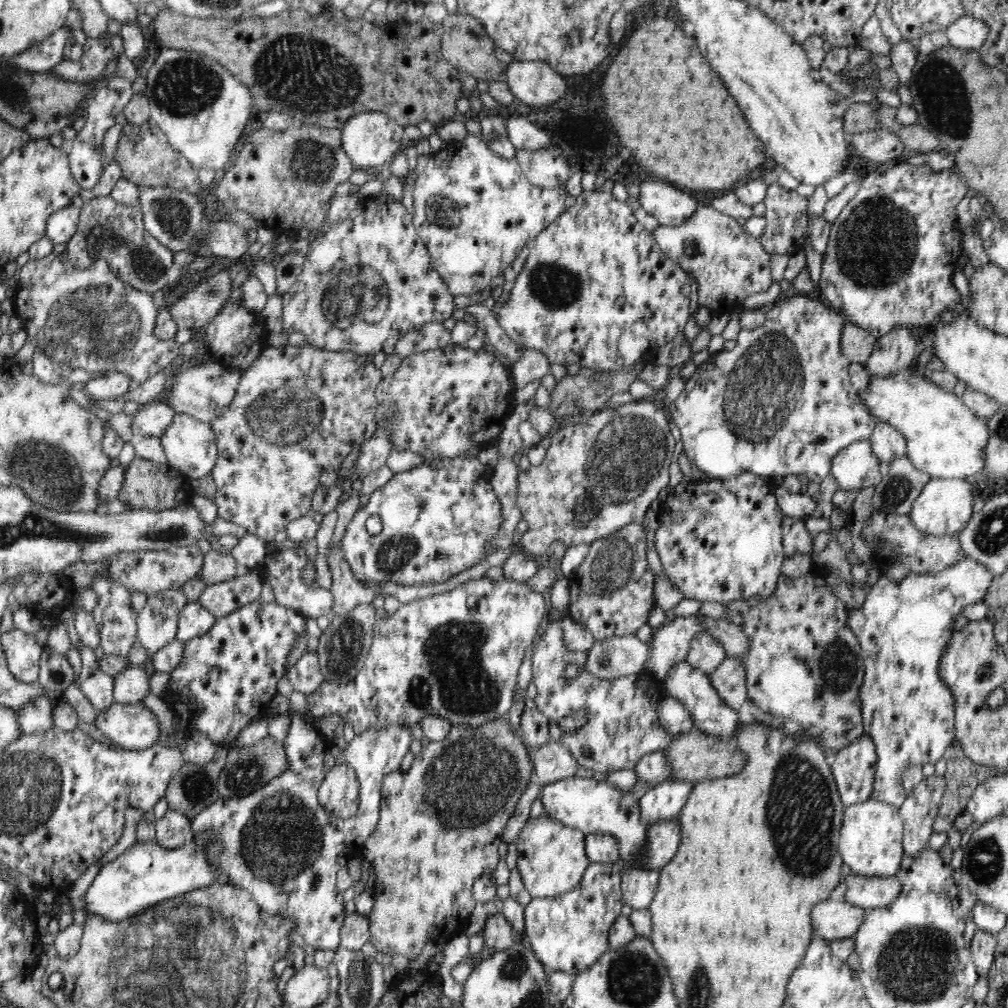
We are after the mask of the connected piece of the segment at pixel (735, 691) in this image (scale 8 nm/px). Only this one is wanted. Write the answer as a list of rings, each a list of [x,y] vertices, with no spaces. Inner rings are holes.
[[[727,656],[723,664],[710,672],[709,677],[720,698],[738,712],[740,706],[748,700],[746,671],[740,660]]]

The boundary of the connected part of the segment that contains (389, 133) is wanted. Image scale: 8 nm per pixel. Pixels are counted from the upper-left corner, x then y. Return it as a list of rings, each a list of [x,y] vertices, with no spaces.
[[[378,111],[360,112],[344,122],[341,128],[342,148],[354,166],[382,167],[386,162],[391,163],[398,154],[404,139],[403,126],[387,114]]]

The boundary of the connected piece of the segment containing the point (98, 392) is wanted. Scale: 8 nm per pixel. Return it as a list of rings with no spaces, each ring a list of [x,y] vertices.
[[[111,370],[101,377],[88,380],[84,384],[84,392],[97,400],[119,400],[121,396],[129,393],[131,378],[123,373]]]

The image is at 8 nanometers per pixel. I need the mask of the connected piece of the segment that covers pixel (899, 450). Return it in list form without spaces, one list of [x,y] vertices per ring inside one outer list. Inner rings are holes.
[[[886,422],[877,423],[869,439],[879,463],[891,464],[894,460],[907,455],[906,437]]]

